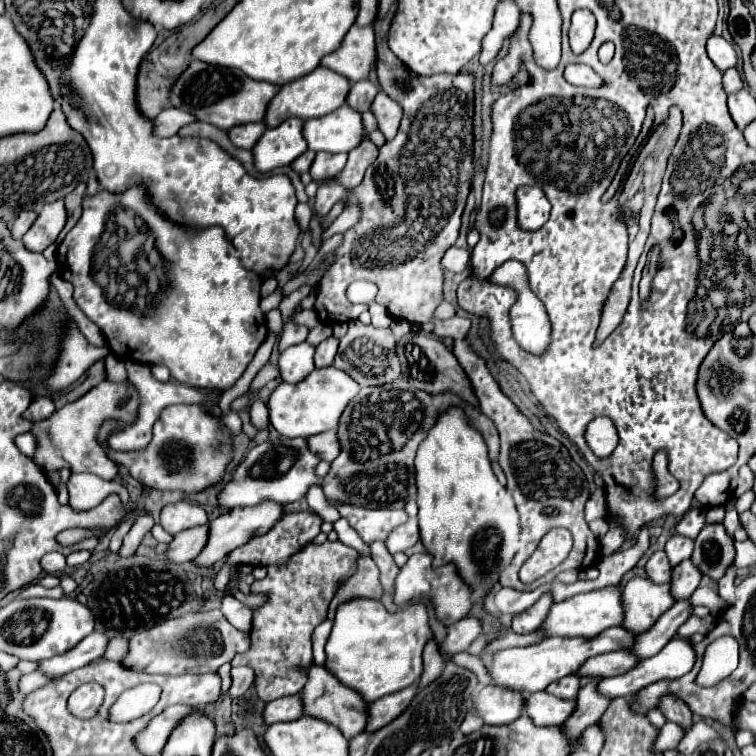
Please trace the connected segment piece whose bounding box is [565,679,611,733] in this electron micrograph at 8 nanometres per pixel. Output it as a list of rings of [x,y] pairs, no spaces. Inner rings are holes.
[[[591,679],[585,687],[579,689],[577,695],[577,709],[573,711],[573,717],[569,717],[569,721],[565,721],[565,725],[569,725],[569,733],[581,733],[583,729],[587,729],[589,725],[595,725],[597,719],[605,713],[605,709],[609,707],[609,699],[601,697],[595,689],[599,679]]]

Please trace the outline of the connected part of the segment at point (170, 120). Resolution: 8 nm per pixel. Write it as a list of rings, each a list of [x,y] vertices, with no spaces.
[[[163,109],[155,119],[153,119],[153,135],[157,137],[173,137],[183,125],[195,121],[193,115],[179,111],[179,109]]]

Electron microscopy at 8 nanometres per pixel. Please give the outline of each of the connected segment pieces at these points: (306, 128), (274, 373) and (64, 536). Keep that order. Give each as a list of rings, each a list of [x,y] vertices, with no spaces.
[[[347,105],[321,119],[309,119],[303,123],[303,137],[311,151],[349,153],[359,145],[363,133],[361,113]]]
[[[267,363],[259,373],[257,373],[257,377],[253,379],[253,383],[251,383],[251,391],[257,391],[257,389],[261,389],[265,383],[268,383],[270,380],[277,379],[280,376],[280,372],[278,367]]]
[[[73,529],[73,531],[65,531],[65,533],[61,533],[59,535],[59,543],[63,543],[63,545],[71,545],[71,543],[77,543],[81,537],[87,537],[89,533],[87,531],[83,531],[83,529]]]

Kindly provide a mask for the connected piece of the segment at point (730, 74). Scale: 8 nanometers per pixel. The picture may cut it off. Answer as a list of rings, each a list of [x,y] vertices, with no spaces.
[[[727,69],[727,71],[723,73],[723,89],[725,89],[727,93],[733,93],[733,91],[739,91],[741,87],[743,87],[743,81],[741,81],[737,69]]]

